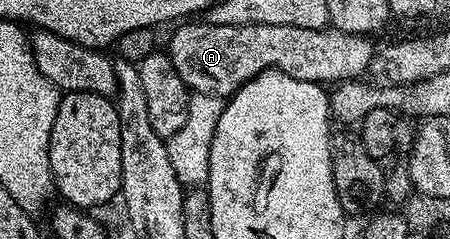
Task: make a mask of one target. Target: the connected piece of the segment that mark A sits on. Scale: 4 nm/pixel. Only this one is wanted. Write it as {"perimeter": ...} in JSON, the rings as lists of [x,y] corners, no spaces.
{"perimeter":[[[194,19],[175,29],[178,30],[170,37],[168,52],[176,75],[180,75],[194,93],[211,93],[213,97],[223,99],[266,69],[278,69],[284,75],[292,75],[292,79],[319,83],[358,79],[369,70],[376,52],[375,46],[370,46],[363,34],[345,33],[333,27],[207,25]]]}

